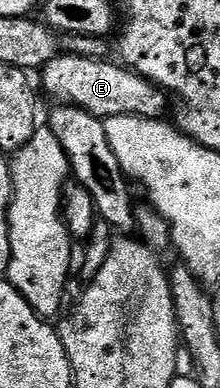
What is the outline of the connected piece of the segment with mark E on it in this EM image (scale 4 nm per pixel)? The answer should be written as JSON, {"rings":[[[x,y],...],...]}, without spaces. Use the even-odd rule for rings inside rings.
{"rings":[[[61,53],[44,65],[42,70],[44,89],[61,106],[73,105],[74,108],[101,119],[118,115],[134,115],[155,121],[161,120],[165,116],[164,112],[167,109],[169,112],[170,109],[169,94],[153,81],[148,81],[135,69],[113,61]]]}

